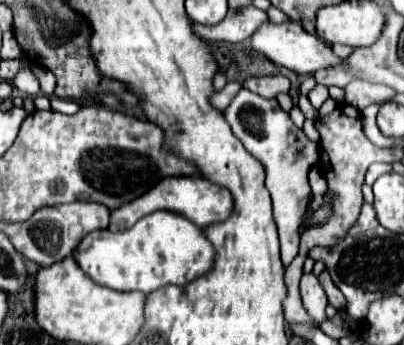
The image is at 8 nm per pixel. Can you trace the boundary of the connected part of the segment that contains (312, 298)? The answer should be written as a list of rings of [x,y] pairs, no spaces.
[[[304,273],[302,277],[302,283],[300,283],[300,293],[302,293],[302,303],[306,307],[306,311],[312,315],[312,319],[316,323],[324,321],[326,319],[326,305],[328,305],[328,299],[324,295],[324,289],[320,287],[320,281],[314,273]]]

